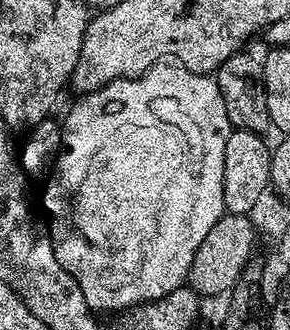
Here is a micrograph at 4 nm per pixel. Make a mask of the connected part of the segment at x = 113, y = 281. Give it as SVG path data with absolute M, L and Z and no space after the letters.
M157 63L148 69L140 77L129 77L118 81L112 81L106 87L102 87L93 93L85 93L72 105L72 110L65 117L62 117L62 128L60 131L60 152L56 155L54 168L51 170L52 185L48 185L44 189L44 209L48 212L46 216L46 224L49 233L52 234L52 246L54 247L54 255L58 255L58 263L60 266L73 277L78 283L78 287L82 287L82 295L86 295L86 303L97 314L100 313L116 313L121 311L131 311L135 305L144 305L148 301L157 301L166 295L170 295L170 291L181 288L188 280L188 272L192 269L192 264L196 258L198 247L202 247L202 238L210 227L214 227L214 223L218 223L218 219L224 216L226 210L224 207L224 196L222 195L222 163L226 159L226 139L232 133L232 124L226 115L226 103L222 99L222 91L218 87L215 76L207 73L195 73L184 68L179 63Z

